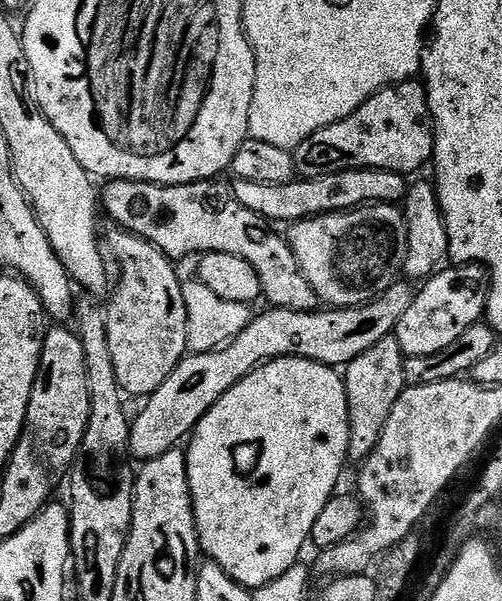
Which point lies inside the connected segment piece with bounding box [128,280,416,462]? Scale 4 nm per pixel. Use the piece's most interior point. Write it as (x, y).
(334, 337)

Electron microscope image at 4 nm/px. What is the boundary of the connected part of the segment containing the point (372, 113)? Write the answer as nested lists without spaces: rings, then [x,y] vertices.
[[[419,79],[403,80],[400,84],[392,84],[381,92],[375,92],[350,118],[342,122],[334,122],[334,126],[326,126],[306,142],[302,142],[294,150],[296,171],[301,177],[323,176],[326,172],[341,172],[351,168],[381,168],[401,174],[416,172],[423,164],[427,165],[434,150],[434,132],[432,115],[428,109],[428,99],[424,93],[423,83]]]

